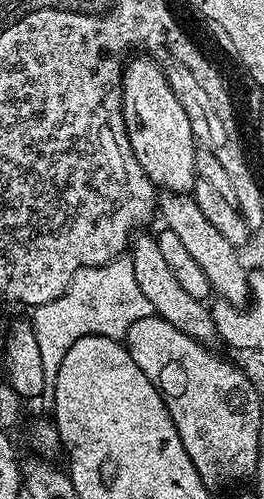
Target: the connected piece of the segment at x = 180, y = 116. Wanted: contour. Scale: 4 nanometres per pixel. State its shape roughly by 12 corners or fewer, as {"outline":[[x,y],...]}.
{"outline":[[148,56],[121,74],[131,150],[158,189],[198,181],[187,110]]}

